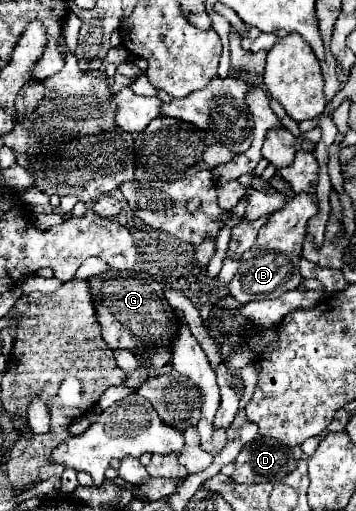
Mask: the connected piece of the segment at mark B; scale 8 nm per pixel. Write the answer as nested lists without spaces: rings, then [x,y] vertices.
[[[298,194],[296,198],[288,200],[282,210],[274,212],[268,218],[268,222],[260,228],[256,244],[246,254],[242,254],[240,268],[228,284],[230,296],[246,304],[252,300],[278,298],[280,294],[298,288],[302,280],[300,270],[298,270],[300,268],[298,256],[302,252],[302,240],[306,236],[306,222],[316,214],[318,214],[316,198],[308,194]]]

